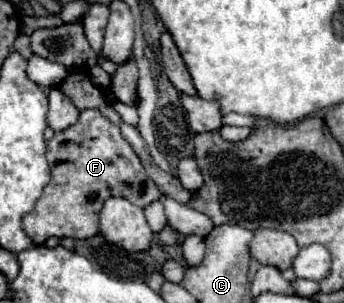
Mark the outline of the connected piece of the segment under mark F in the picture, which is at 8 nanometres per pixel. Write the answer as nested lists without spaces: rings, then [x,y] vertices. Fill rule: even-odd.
[[[82,110],[78,122],[56,132],[46,148],[52,178],[38,198],[34,212],[24,218],[24,230],[36,244],[44,244],[50,236],[90,238],[98,234],[100,210],[112,196],[128,198],[140,208],[146,208],[164,196],[146,174],[132,146],[122,138],[120,128],[106,120],[98,110]]]

